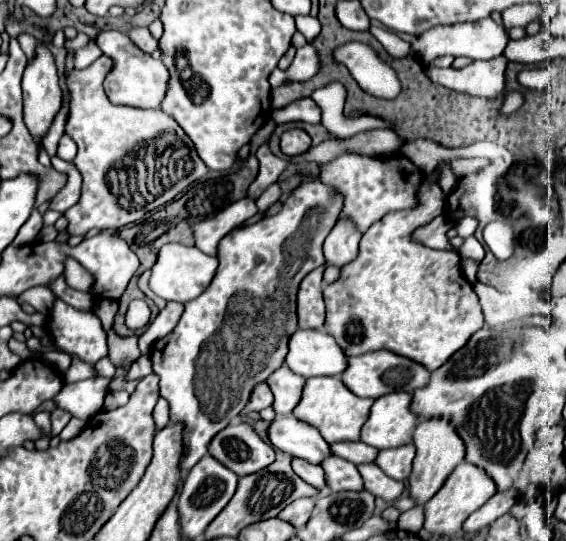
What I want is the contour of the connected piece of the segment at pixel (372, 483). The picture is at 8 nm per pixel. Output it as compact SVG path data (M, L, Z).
M364 463L364 465L358 467L358 471L360 471L362 479L364 479L366 491L370 491L374 497L380 497L384 501L396 501L404 493L404 489L406 489L406 485L402 481L390 479L374 463Z

